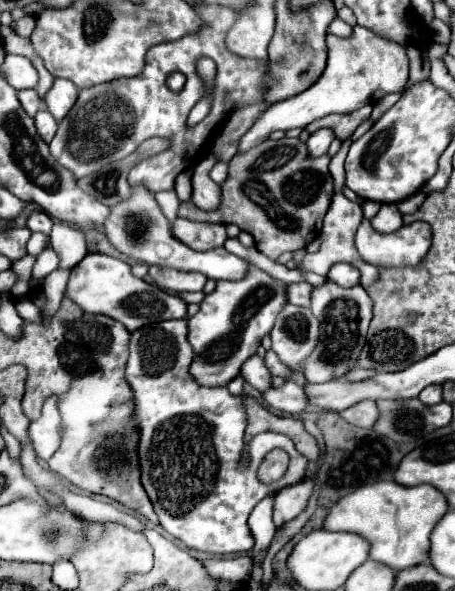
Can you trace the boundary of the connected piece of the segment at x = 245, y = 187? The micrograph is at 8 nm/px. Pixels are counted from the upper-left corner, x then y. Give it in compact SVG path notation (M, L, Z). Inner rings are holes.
M300 139L264 141L246 153L234 155L230 175L222 183L222 203L216 211L202 211L188 201L180 205L178 215L190 221L236 223L256 239L256 249L276 261L286 251L308 247L322 229L322 219L334 195L328 155L310 157L306 143Z

